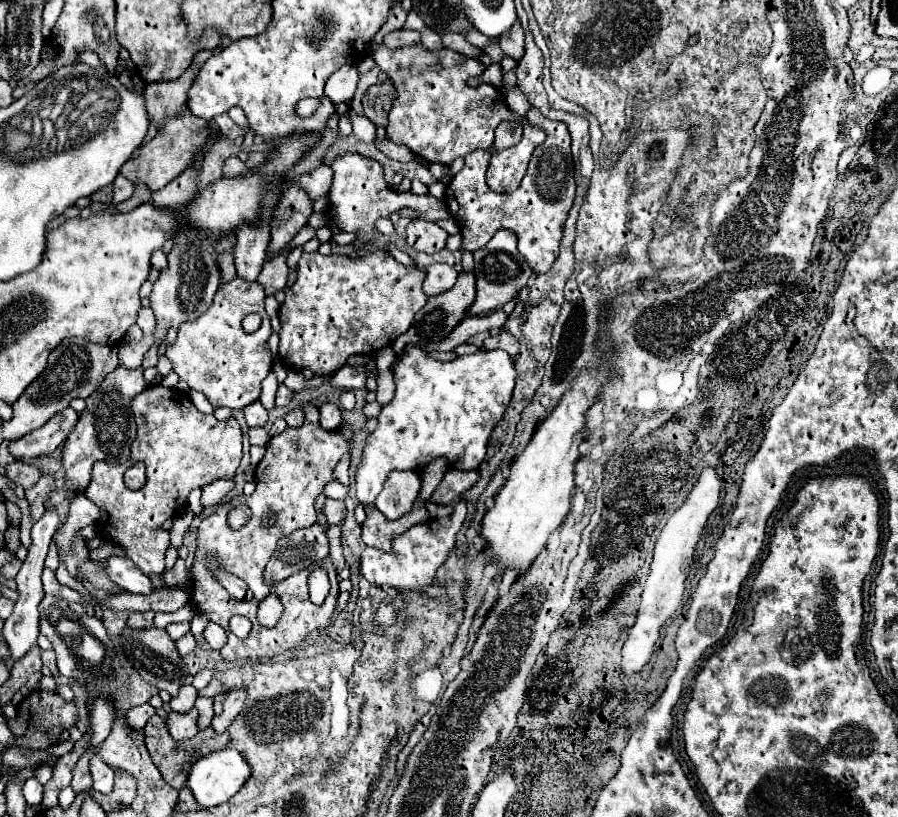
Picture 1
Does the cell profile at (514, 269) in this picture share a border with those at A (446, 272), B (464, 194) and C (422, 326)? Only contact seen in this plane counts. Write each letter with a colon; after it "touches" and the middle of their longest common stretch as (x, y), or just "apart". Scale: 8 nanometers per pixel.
A: apart
B: touches (516, 247)
C: touches (475, 293)

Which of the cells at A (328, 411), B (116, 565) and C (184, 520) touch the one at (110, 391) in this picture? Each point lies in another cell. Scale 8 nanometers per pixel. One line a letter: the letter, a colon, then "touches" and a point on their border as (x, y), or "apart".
A: apart
B: apart
C: apart

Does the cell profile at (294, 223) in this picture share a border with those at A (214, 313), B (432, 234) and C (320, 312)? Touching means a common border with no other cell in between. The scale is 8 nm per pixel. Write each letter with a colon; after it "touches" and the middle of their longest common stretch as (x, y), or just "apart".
A: apart
B: apart
C: apart

